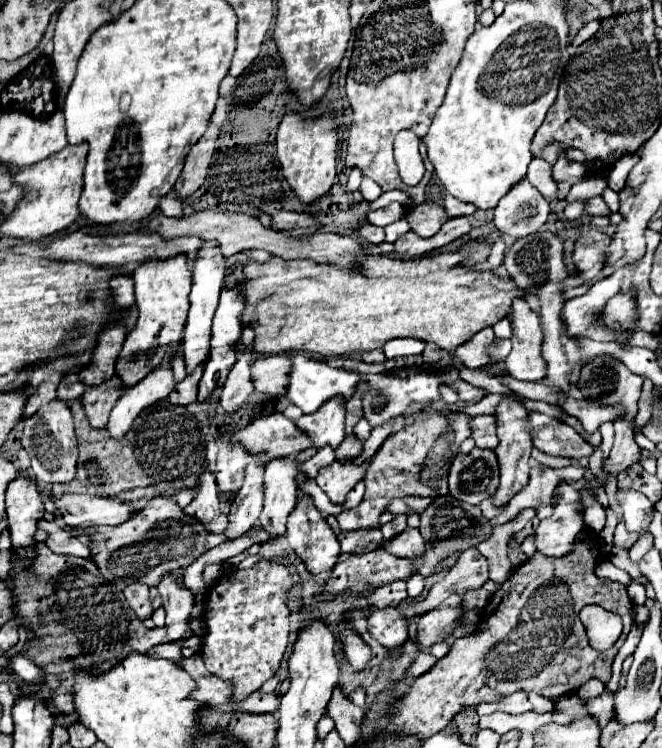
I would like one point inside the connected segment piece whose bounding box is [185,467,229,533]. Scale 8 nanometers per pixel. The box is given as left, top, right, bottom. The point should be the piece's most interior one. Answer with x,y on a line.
205,506

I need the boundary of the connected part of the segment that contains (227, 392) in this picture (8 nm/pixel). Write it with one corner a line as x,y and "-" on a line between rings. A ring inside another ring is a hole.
245,325
243,333
241,333
243,351
237,353
237,363
229,371
227,381
223,385
223,391
221,391
221,399
219,399
221,407
225,409
225,413
237,411
245,403
245,399
253,393
253,389
255,389
253,383
251,383
251,365
253,365
251,357
255,355
253,339
255,339
253,327

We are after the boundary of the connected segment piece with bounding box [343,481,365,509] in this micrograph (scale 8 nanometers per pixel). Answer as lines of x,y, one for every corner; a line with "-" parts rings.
359,481
353,489
351,489
351,493
347,495
347,499
345,499
345,507
357,507
361,501
363,501
363,493
365,493
365,485
363,485
363,481

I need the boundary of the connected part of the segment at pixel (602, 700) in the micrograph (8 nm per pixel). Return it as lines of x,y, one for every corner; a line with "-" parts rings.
605,691
605,693
601,693
599,697
595,697
595,699
589,699
589,701
587,701
587,709
589,709
589,713
591,713
593,717
597,717
597,721
601,723
601,727
603,727
609,719
613,719
614,697
615,695
613,693

